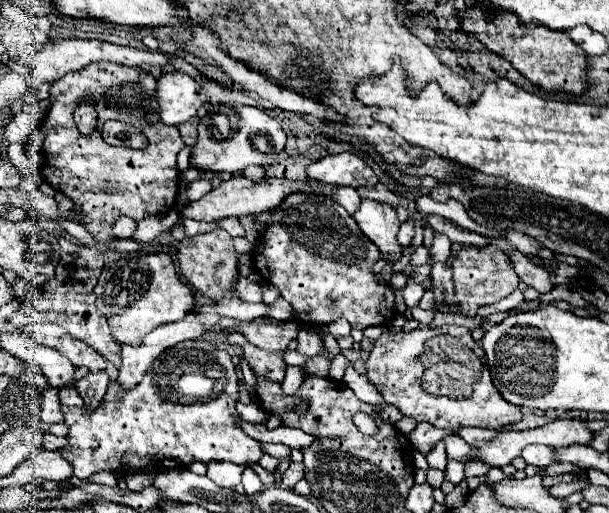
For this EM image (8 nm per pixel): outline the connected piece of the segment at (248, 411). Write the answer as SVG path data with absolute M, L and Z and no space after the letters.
M237 402L237 412L239 416L243 416L245 420L253 422L253 424L263 424L267 420L267 416L261 412L261 408L257 404L243 404L243 402Z

